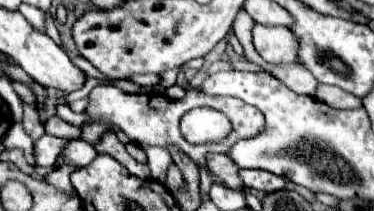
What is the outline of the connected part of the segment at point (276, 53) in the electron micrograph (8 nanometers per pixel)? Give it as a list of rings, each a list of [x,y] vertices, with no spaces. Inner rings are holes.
[[[256,23],[252,29],[254,47],[266,63],[302,65],[298,55],[298,39],[286,27],[266,27]]]

